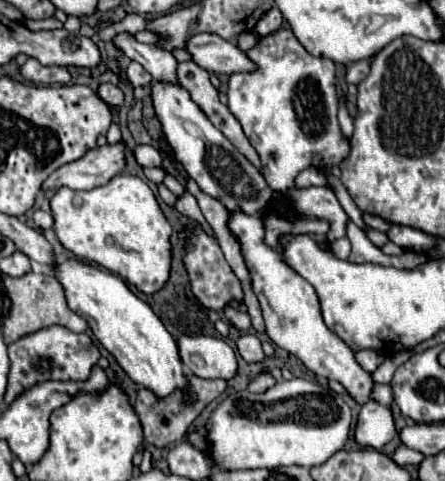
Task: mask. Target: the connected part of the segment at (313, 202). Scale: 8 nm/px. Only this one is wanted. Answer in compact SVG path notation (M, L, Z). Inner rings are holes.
M292 187L286 197L298 209L298 213L306 219L316 217L316 219L326 219L330 221L330 231L328 231L328 241L344 237L344 225L348 221L348 215L344 213L342 205L338 203L334 191L330 187Z

